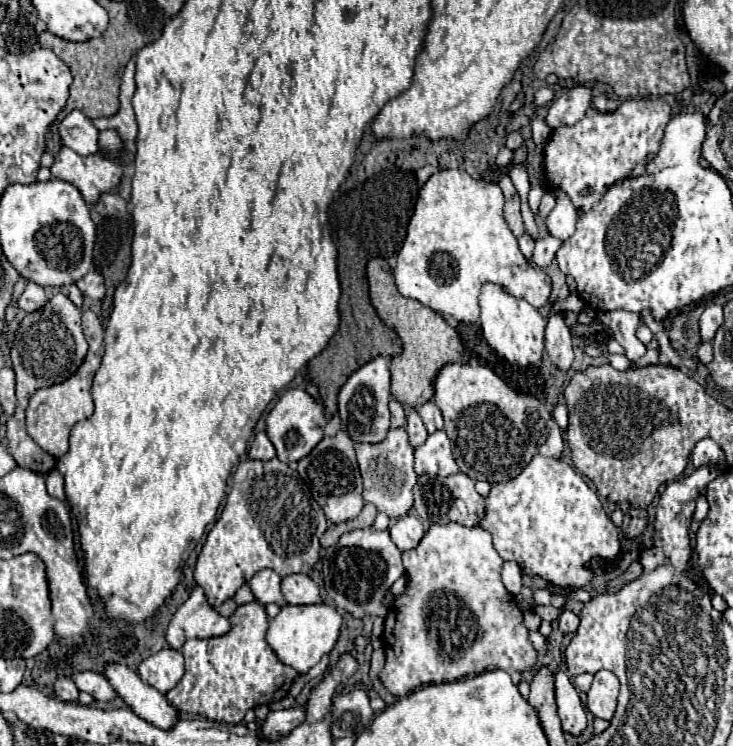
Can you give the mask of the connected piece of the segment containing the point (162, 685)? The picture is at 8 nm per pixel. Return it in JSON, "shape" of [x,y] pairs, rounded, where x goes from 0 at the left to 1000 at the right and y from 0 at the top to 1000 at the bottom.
{"shape":[[[226,867],[194,886],[188,902],[191,910],[207,918],[210,924],[216,924],[218,929],[229,929],[243,918],[251,905],[251,881],[246,873]]]}

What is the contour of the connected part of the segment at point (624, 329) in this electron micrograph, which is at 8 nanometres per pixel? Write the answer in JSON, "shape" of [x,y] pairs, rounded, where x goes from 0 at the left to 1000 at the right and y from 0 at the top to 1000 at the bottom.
{"shape":[[[854,416],[817,417],[814,425],[835,441],[838,454],[851,465],[851,476],[859,484],[870,484],[876,476],[881,476],[881,462],[868,452],[868,441],[873,436],[873,425],[868,420],[854,420]]]}

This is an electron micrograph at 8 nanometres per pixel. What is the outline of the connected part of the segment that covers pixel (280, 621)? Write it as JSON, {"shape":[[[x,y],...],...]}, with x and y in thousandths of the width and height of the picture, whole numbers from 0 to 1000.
{"shape":[[[445,808],[437,811],[387,811],[382,822],[368,832],[366,843],[366,865],[377,875],[377,881],[404,897],[407,902],[417,902],[426,897],[439,878],[447,878],[453,867],[458,865],[458,857],[464,851],[467,827],[461,819]]]}

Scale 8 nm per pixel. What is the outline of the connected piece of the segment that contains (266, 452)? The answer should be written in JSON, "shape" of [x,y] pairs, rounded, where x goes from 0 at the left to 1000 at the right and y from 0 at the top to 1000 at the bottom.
{"shape":[[[360,578],[349,580],[349,586],[347,586],[344,597],[341,597],[338,613],[341,615],[355,615],[355,618],[366,618],[366,615],[377,613],[377,602],[374,602],[371,591],[366,588],[366,583]]]}

